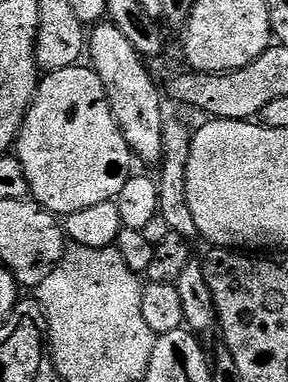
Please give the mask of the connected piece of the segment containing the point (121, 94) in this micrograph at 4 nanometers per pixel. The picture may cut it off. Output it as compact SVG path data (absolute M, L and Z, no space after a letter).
M110 22L98 23L90 31L87 48L91 56L91 68L99 76L107 92L108 103L112 114L123 132L124 139L134 157L147 164L158 165L162 158L163 148L163 94L152 77L149 68L143 64L140 51L137 51Z

